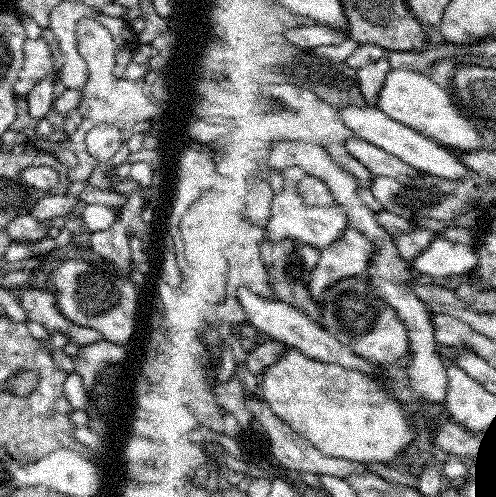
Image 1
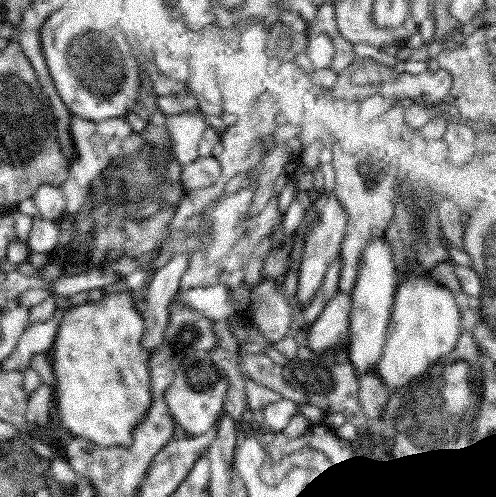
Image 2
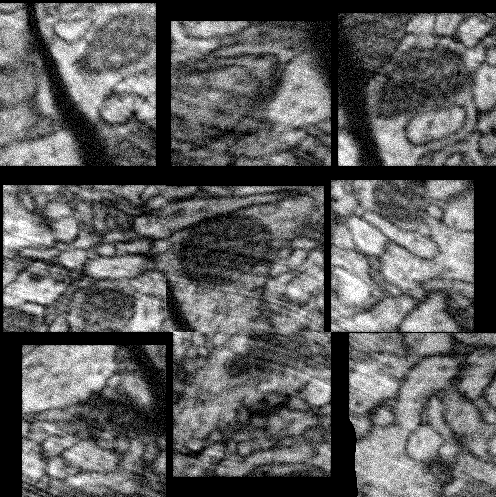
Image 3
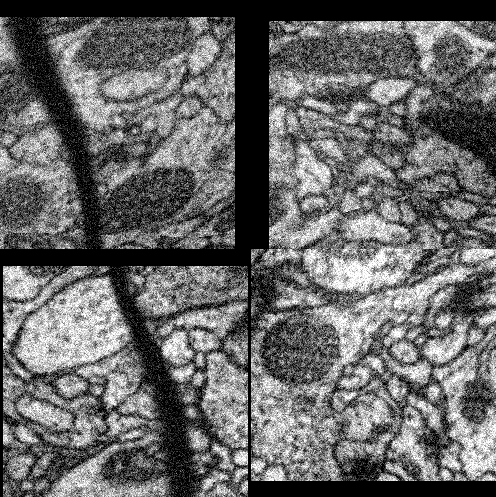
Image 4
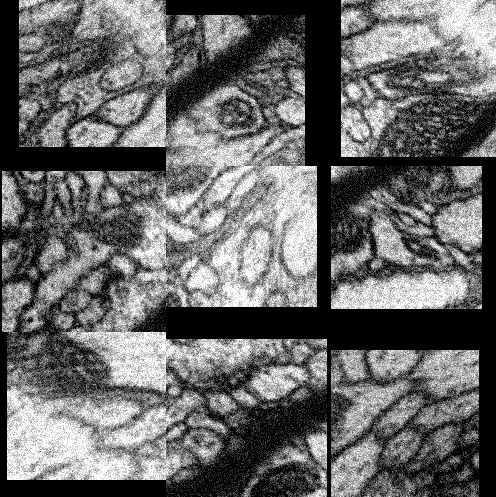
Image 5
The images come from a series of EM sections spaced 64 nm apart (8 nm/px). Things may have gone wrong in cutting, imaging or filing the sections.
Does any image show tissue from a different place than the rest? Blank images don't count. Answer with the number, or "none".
5

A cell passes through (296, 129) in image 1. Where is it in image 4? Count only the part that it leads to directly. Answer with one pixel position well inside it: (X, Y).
(143, 31)

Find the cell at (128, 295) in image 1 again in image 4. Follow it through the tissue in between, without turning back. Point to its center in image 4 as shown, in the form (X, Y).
(371, 249)

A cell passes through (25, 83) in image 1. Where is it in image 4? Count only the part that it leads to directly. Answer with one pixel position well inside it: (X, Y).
(319, 64)

